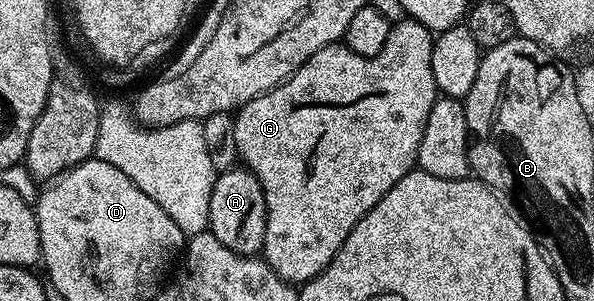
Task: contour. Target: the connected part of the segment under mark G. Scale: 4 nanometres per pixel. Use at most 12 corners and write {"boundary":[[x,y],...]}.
{"boundary":[[432,31],[321,48],[240,106],[262,257],[302,284],[410,170]]}

